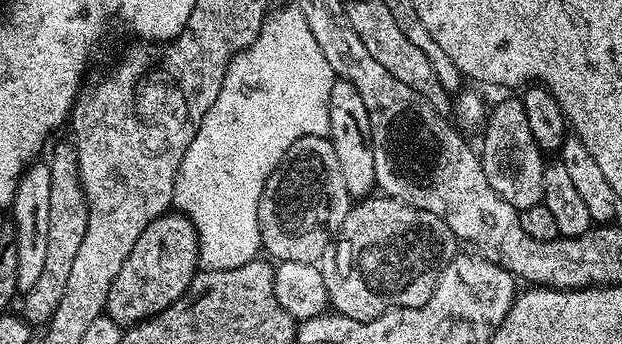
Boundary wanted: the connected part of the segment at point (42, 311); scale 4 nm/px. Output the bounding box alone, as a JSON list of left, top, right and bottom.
[21,140,88,327]

